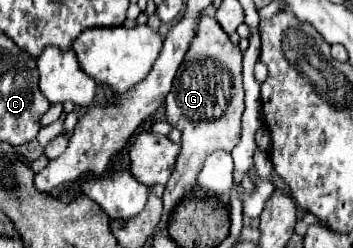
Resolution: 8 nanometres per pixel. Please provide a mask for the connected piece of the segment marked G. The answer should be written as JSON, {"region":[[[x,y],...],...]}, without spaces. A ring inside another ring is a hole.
{"region":[[[200,16],[196,34],[180,70],[176,82],[166,96],[166,120],[172,128],[182,132],[182,150],[176,160],[172,178],[164,190],[164,214],[156,232],[166,230],[172,208],[184,198],[184,194],[196,186],[196,174],[200,172],[206,156],[216,150],[232,150],[240,142],[240,118],[244,112],[244,86],[242,86],[242,52],[234,46],[220,24],[210,16]]]}

